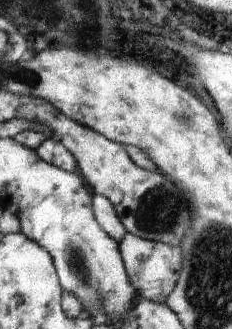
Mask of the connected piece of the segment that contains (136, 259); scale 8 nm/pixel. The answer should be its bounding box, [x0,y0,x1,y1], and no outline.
[119,232,182,304]

